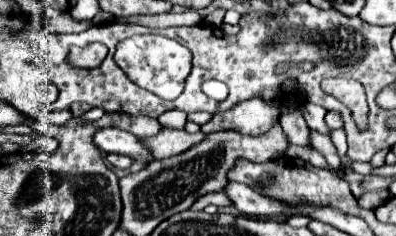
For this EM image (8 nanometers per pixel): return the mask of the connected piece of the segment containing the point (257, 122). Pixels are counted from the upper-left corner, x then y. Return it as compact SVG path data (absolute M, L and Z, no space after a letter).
M247 99L235 109L213 115L209 123L201 129L203 133L217 131L237 131L241 135L263 135L279 121L279 107L269 105L259 99Z

